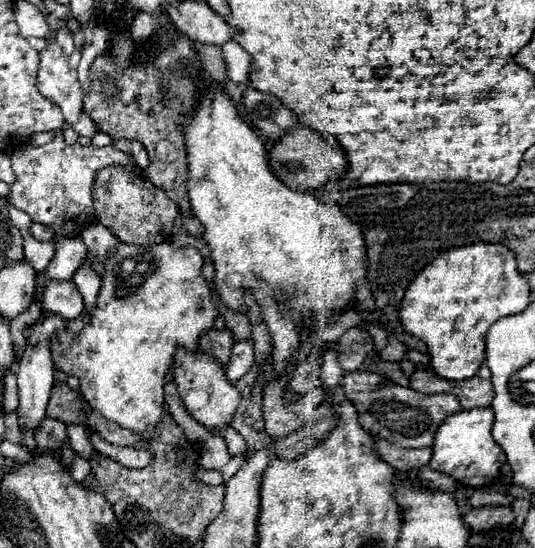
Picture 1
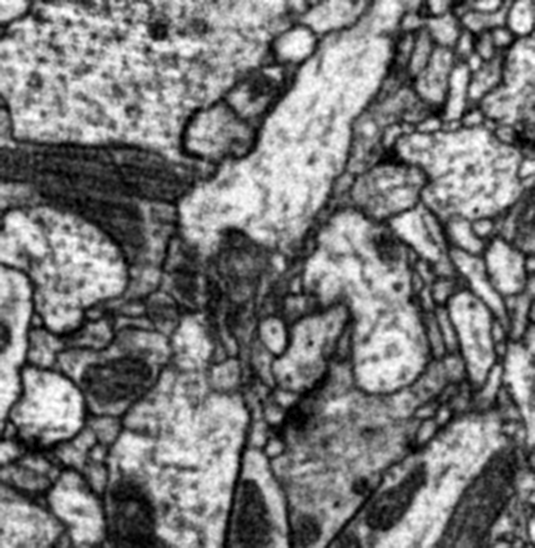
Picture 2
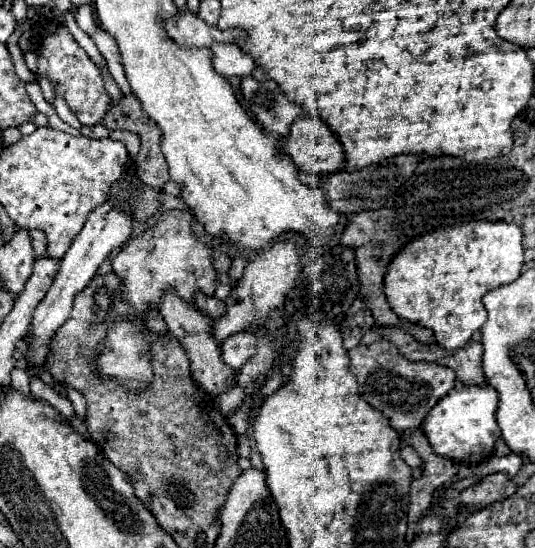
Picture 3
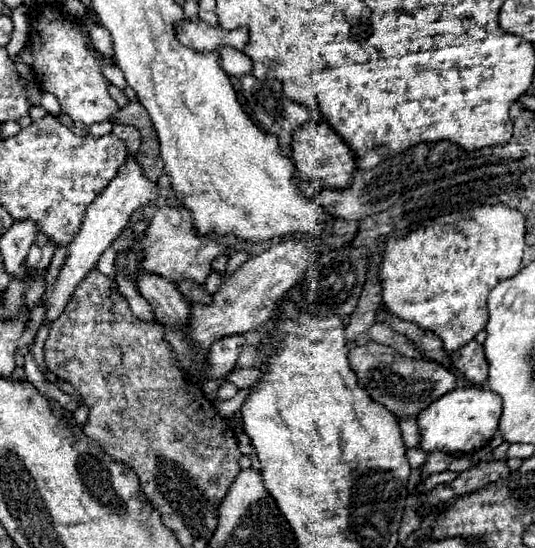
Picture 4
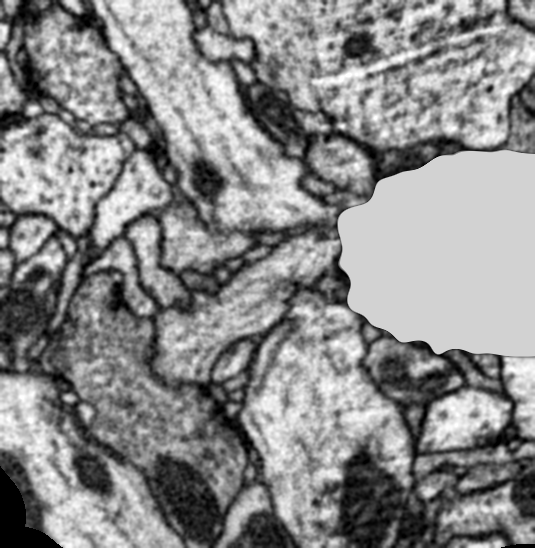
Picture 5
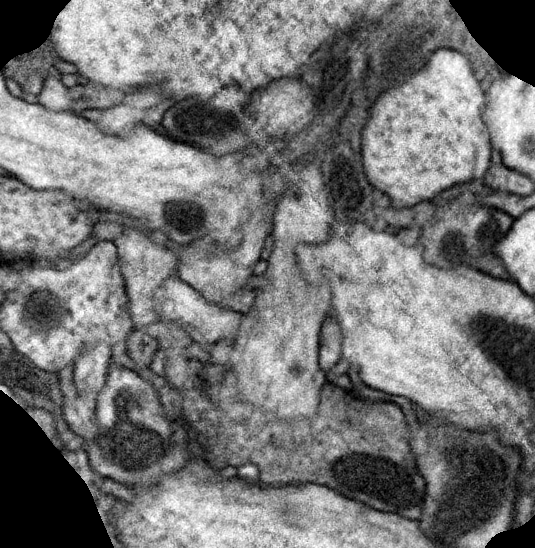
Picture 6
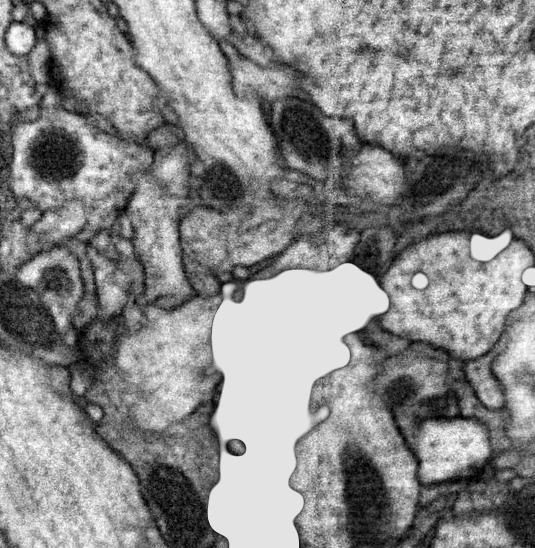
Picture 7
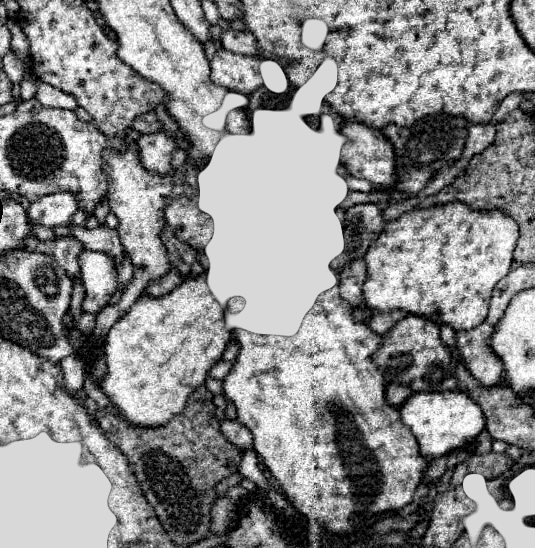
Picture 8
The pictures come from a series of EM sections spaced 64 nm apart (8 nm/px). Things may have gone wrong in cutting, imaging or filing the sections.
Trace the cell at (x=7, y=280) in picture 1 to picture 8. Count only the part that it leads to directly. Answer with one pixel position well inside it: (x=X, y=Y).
(x=56, y=210)

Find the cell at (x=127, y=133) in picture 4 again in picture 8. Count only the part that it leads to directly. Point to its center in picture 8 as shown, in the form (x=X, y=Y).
(x=148, y=124)

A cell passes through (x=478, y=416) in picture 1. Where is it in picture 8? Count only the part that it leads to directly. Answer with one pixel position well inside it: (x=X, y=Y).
(x=443, y=422)

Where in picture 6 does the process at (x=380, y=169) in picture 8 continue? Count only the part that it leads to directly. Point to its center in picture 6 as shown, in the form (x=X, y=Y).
(x=283, y=109)

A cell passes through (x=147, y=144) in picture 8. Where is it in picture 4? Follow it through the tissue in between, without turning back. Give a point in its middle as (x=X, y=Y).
(x=106, y=218)

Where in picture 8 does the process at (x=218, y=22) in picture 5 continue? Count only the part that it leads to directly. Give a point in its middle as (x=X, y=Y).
(x=243, y=43)

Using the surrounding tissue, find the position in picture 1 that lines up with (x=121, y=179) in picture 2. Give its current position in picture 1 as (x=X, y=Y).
(x=412, y=206)

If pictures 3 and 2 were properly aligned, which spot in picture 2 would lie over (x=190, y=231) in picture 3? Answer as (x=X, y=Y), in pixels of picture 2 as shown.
(x=327, y=221)

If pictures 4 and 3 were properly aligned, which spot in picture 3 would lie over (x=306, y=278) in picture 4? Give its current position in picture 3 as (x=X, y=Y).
(x=308, y=271)

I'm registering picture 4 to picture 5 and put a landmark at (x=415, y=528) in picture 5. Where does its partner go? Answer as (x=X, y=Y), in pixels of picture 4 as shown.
(x=412, y=522)

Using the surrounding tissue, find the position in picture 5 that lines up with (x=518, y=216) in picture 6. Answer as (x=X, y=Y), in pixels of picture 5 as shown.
(x=469, y=387)

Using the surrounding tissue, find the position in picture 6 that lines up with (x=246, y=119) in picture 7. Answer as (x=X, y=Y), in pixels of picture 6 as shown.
(x=155, y=153)

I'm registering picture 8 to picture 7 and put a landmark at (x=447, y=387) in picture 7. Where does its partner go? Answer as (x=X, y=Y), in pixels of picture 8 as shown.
(x=439, y=362)

